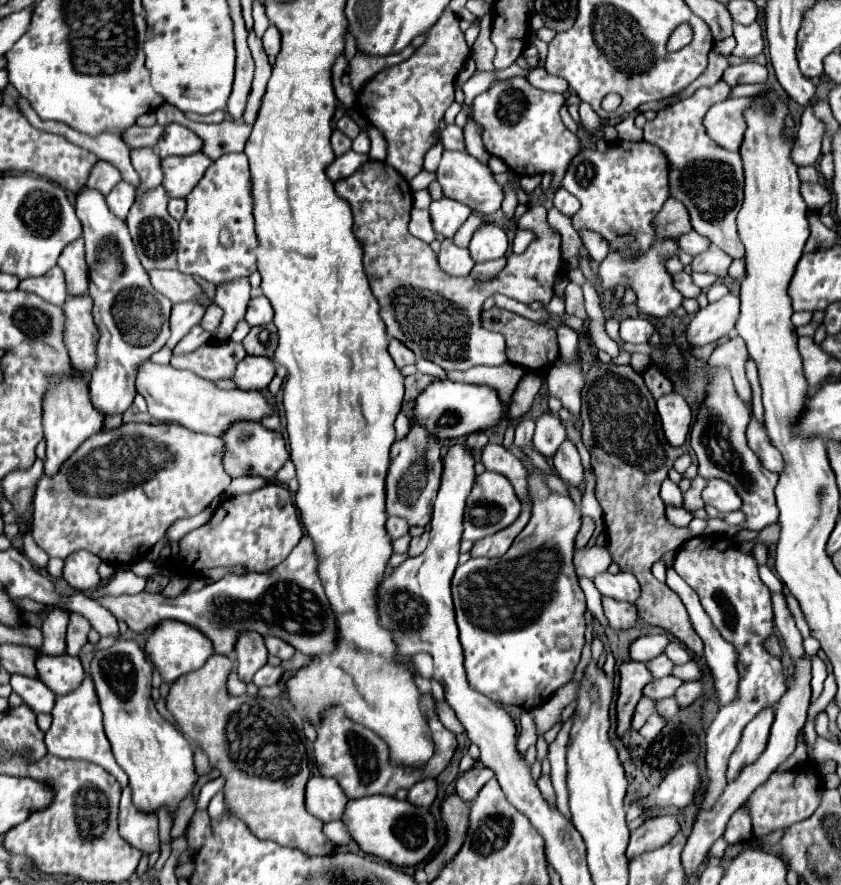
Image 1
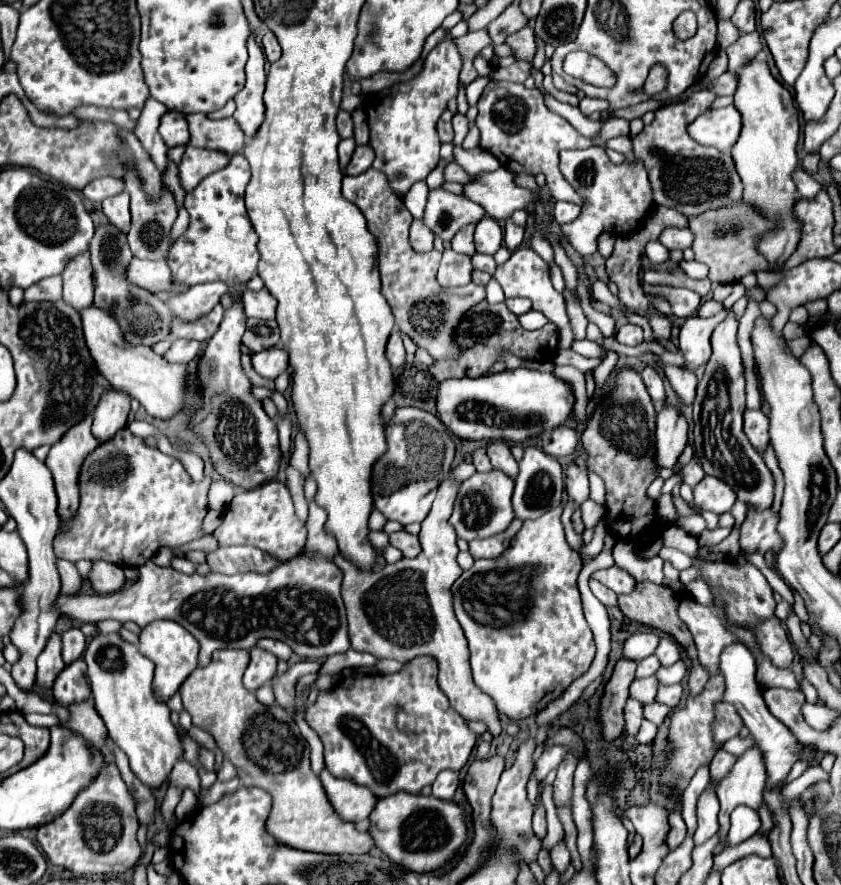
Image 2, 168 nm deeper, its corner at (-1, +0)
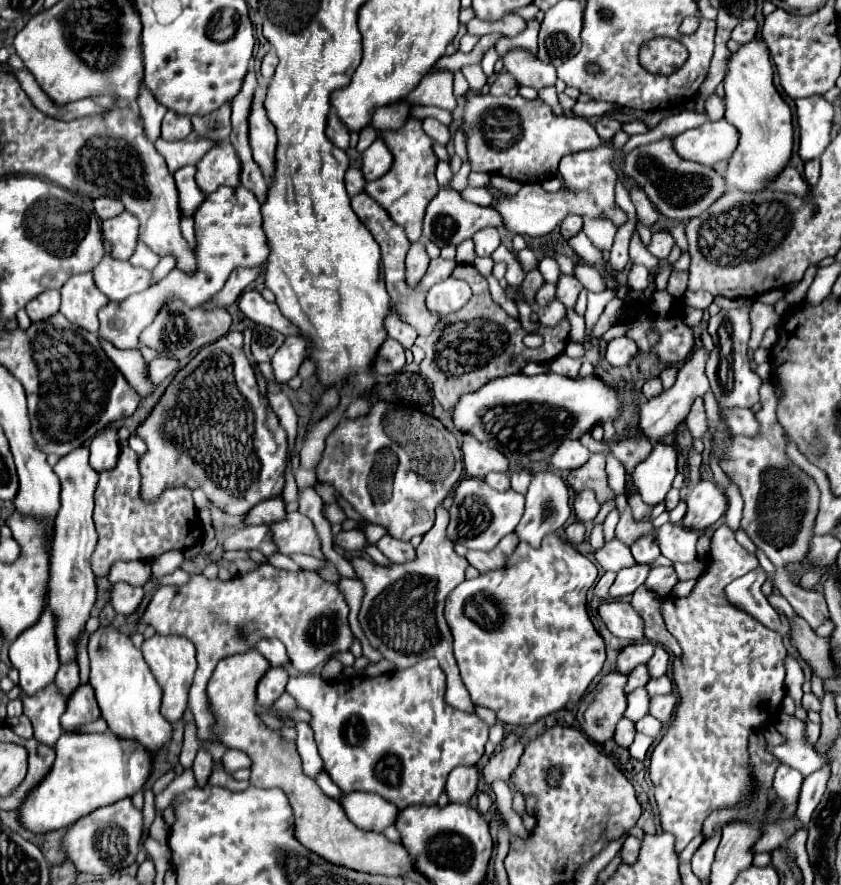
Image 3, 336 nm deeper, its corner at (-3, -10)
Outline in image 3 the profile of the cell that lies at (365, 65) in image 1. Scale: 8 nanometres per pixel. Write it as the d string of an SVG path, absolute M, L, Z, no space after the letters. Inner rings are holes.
M480 64L462 66L462 74L464 74L464 78L468 80L470 90L474 90L474 92L480 92L480 90L482 90L482 86L486 84L486 74L482 72Z

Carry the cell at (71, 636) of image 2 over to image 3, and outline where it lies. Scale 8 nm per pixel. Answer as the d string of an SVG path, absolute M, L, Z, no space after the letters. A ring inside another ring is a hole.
M66 662L66 664L60 664L58 668L58 674L56 674L56 686L60 688L60 692L64 696L70 696L72 690L80 684L80 678L78 678L78 664L76 662Z

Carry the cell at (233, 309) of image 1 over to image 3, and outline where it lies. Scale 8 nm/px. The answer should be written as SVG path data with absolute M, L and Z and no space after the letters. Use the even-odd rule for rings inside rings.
M228 332L212 346L202 348L184 368L176 372L158 406L138 428L138 436L148 446L148 452L140 458L140 472L144 480L142 494L146 500L154 500L170 486L188 486L190 490L202 488L214 506L222 508L226 514L238 516L246 514L258 502L282 494L286 458L278 456L278 448L274 450L276 440L266 426L266 406L260 398L256 376L242 346L242 334Z

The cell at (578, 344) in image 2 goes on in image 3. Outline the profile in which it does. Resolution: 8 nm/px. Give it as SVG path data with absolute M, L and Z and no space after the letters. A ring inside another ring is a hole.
M560 354L558 358L554 358L554 372L568 378L576 378L580 366L582 366L582 358L570 358L566 354Z

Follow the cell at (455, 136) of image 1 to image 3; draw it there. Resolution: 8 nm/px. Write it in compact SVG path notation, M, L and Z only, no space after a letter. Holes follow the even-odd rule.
M424 118L424 132L430 138L434 138L434 142L438 142L442 146L446 146L450 142L450 138L452 138L450 130L444 124L440 124L438 120L434 120L434 118Z

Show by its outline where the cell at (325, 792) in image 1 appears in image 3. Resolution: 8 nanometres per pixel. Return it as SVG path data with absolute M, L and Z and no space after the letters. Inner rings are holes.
M352 792L342 794L340 804L346 812L346 816L362 830L382 832L386 826L394 824L398 808L378 794L370 792Z

